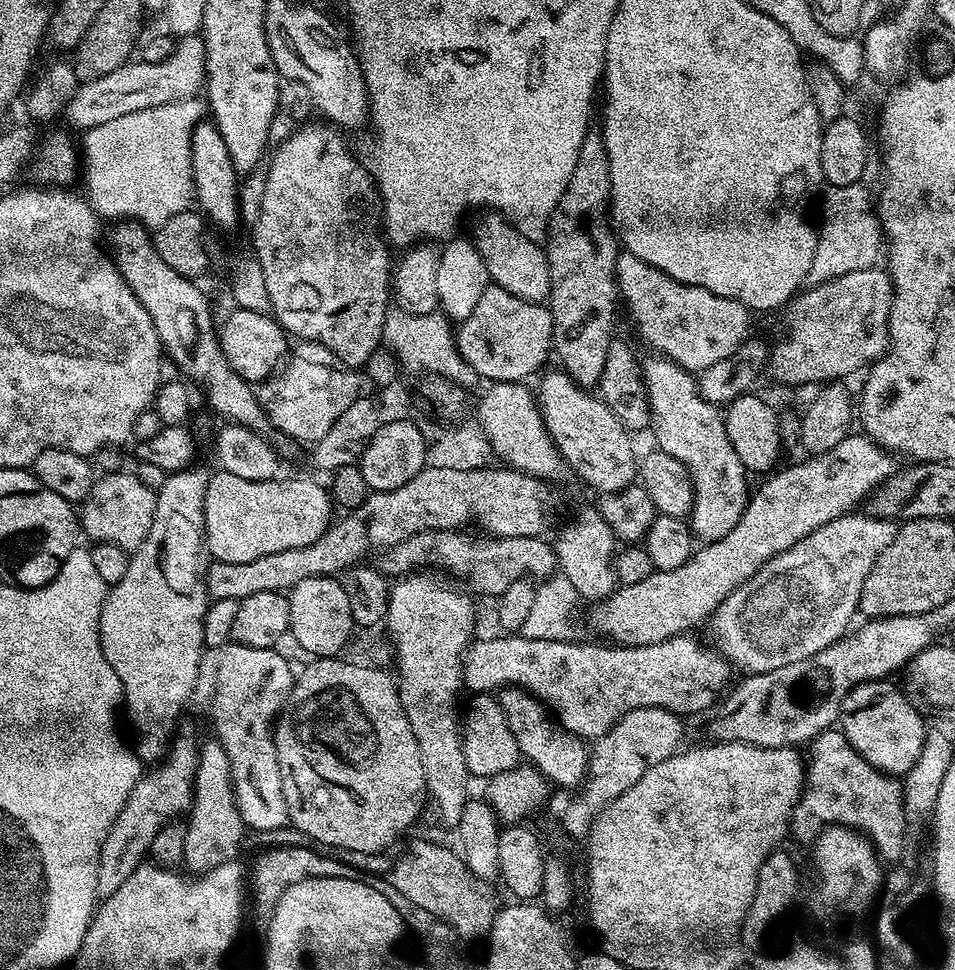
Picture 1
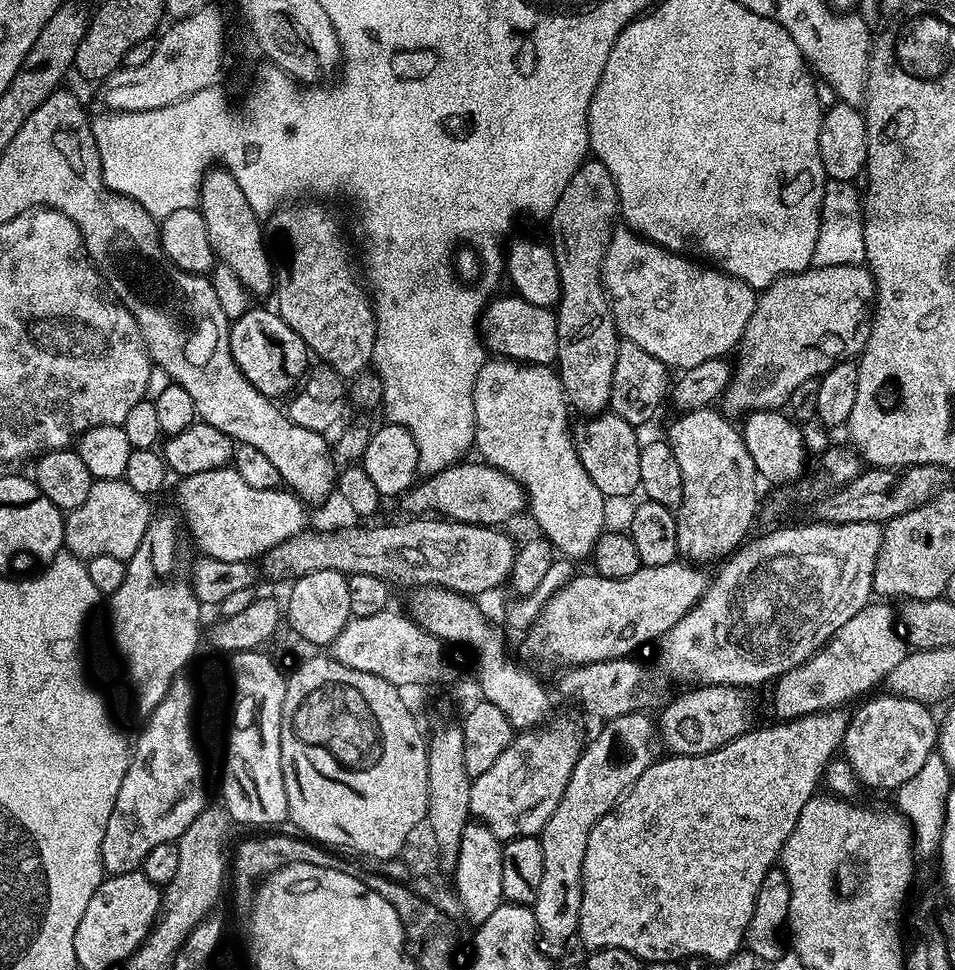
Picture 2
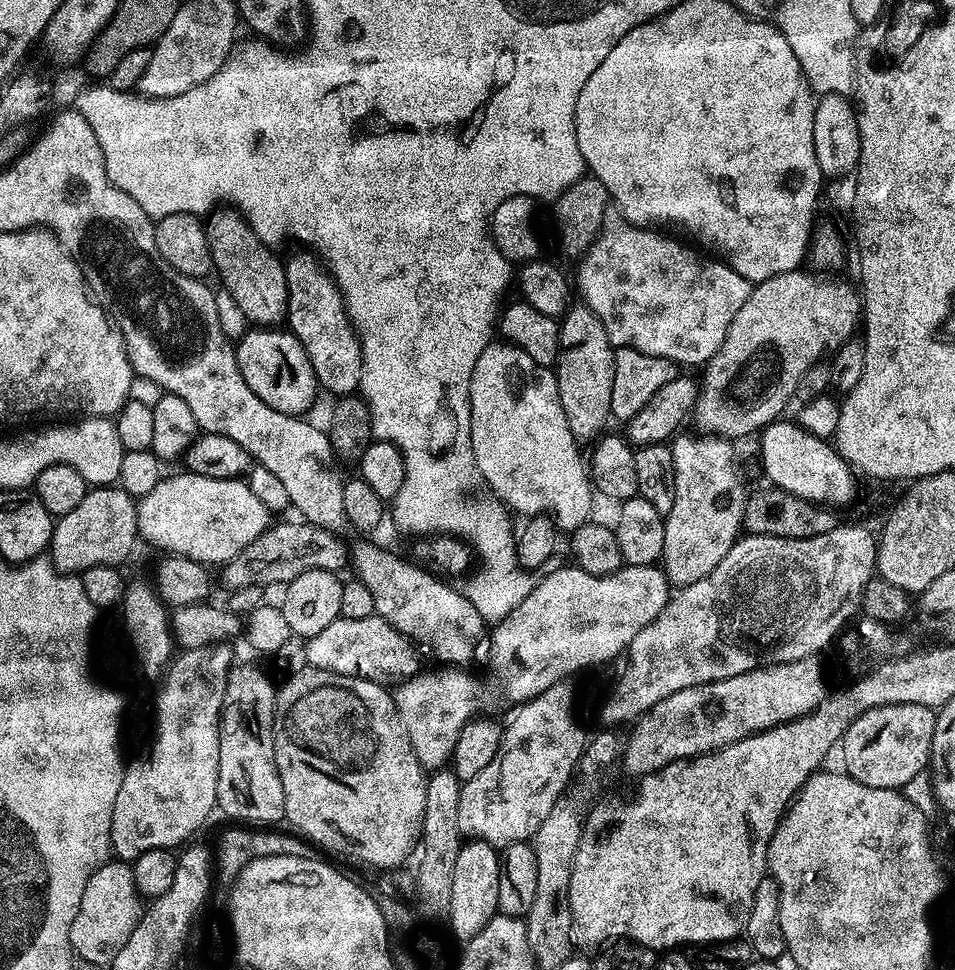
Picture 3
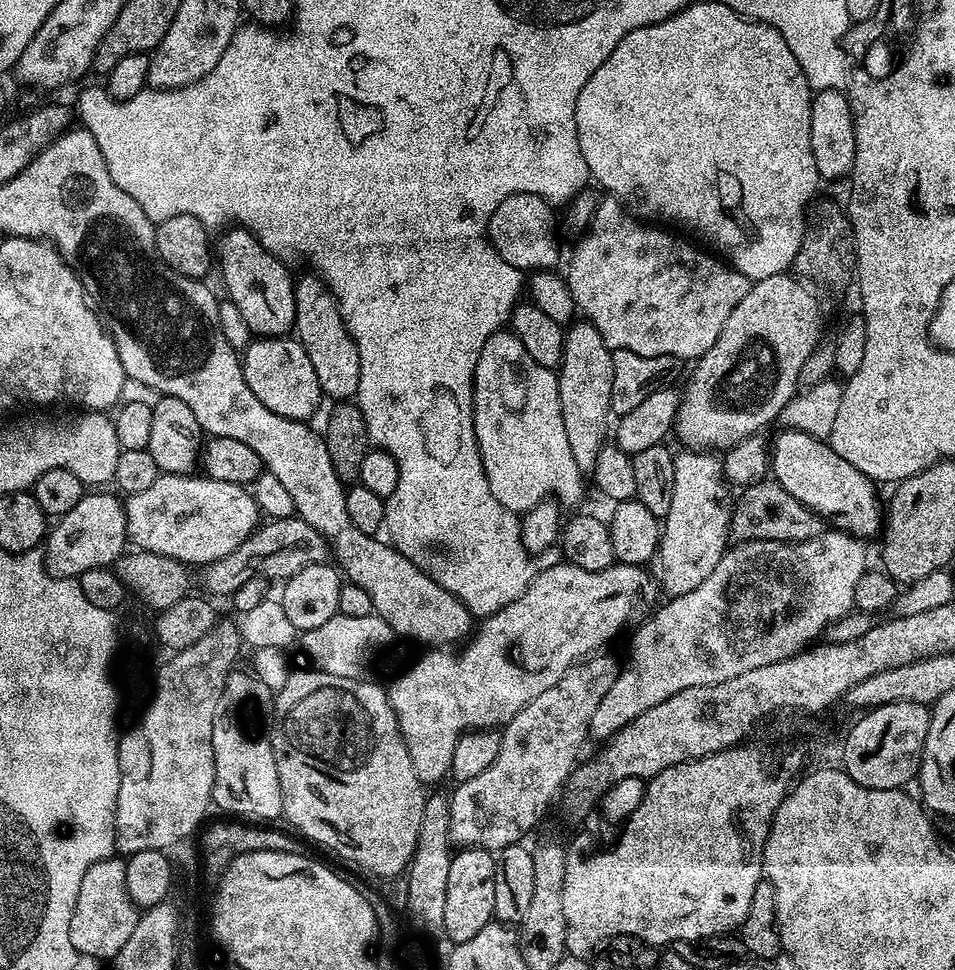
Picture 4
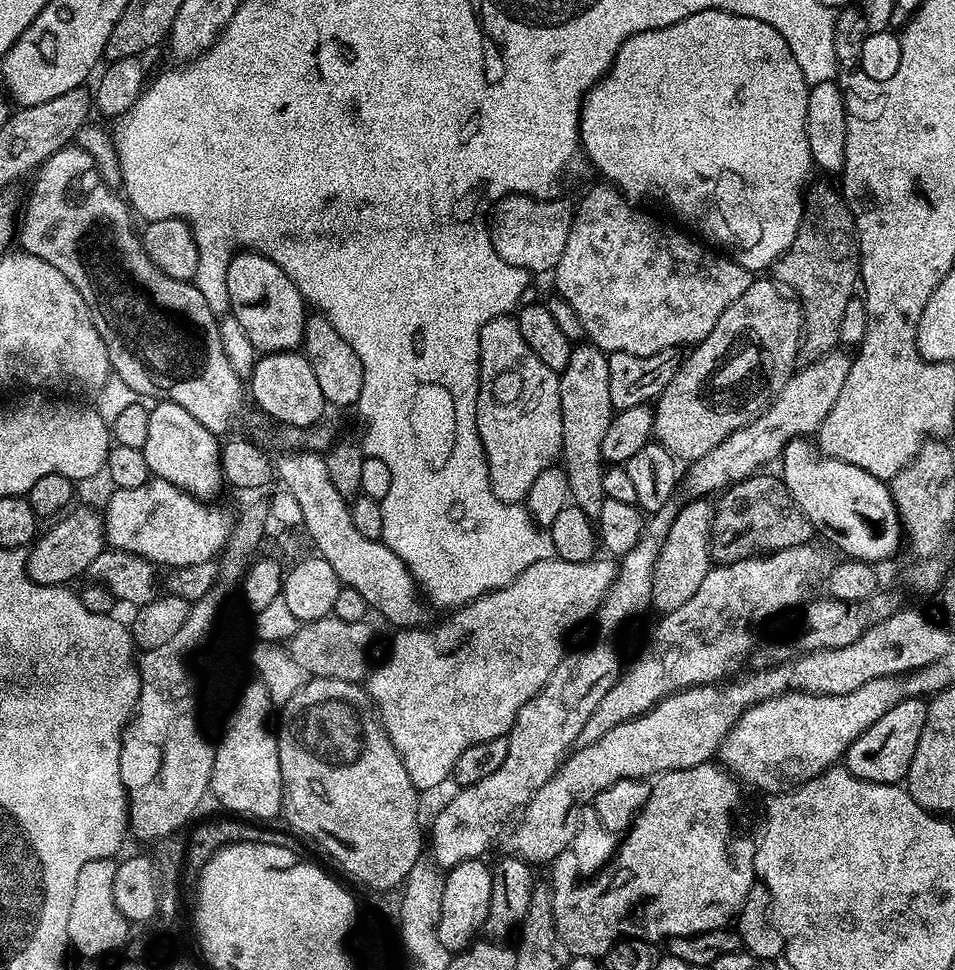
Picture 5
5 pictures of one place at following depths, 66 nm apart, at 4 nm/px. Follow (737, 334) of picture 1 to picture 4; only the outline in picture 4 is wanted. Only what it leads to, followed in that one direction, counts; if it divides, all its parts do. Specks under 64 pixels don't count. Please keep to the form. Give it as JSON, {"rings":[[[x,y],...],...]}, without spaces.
{"rings":[[[601,199],[592,215],[592,223],[581,235],[585,236],[572,252],[572,261],[566,271],[568,289],[579,315],[597,328],[602,341],[611,350],[628,348],[643,356],[671,356],[677,361],[695,362],[718,342],[726,318],[730,318],[734,306],[746,298],[750,281],[711,251],[695,243],[687,244],[660,228],[663,227],[633,216],[618,200]]]}

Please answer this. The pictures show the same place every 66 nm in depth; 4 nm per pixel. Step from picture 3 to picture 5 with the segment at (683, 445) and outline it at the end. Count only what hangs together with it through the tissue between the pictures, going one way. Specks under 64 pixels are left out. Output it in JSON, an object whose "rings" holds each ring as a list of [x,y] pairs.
{"rings":[[[692,500],[677,511],[666,534],[666,542],[660,548],[652,575],[650,604],[653,609],[657,608],[657,613],[672,612],[682,606],[682,602],[686,602],[686,598],[690,598],[698,586],[702,586],[702,578],[706,578],[710,567],[708,534],[712,531],[713,511],[713,505],[708,505],[704,500]]]}

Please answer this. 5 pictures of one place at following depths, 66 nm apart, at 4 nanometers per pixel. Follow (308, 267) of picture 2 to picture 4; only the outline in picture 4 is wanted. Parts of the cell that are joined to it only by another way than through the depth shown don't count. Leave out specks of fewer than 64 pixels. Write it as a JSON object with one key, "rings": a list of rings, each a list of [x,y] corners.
{"rings":[[[307,274],[295,281],[294,306],[296,307],[295,339],[310,354],[310,363],[314,365],[314,374],[318,374],[318,386],[325,397],[332,402],[351,401],[358,390],[358,378],[360,377],[360,359],[358,358],[358,346],[354,346],[352,335],[348,333],[347,326],[336,305],[335,298],[328,290],[328,285],[315,274]]]}

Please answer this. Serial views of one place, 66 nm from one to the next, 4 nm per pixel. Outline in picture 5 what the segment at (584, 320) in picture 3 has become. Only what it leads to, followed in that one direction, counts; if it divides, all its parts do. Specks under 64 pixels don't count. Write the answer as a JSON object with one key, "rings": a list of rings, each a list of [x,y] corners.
{"rings":[[[579,343],[573,347],[566,370],[559,377],[563,440],[560,456],[568,480],[569,499],[594,520],[599,517],[601,502],[606,499],[601,446],[614,415],[610,402],[608,356],[591,343]]]}

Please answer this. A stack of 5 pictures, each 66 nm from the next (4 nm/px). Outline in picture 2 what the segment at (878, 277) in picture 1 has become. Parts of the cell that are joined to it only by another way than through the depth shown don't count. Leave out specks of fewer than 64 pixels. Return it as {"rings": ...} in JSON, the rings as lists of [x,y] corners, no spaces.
{"rings":[[[824,262],[819,266],[795,272],[793,276],[784,276],[759,293],[754,314],[750,314],[750,322],[738,345],[740,361],[735,361],[732,380],[722,397],[724,416],[743,418],[749,412],[783,409],[789,403],[791,394],[802,383],[823,376],[836,364],[855,361],[864,351],[872,333],[876,279],[867,267],[859,263]]]}

